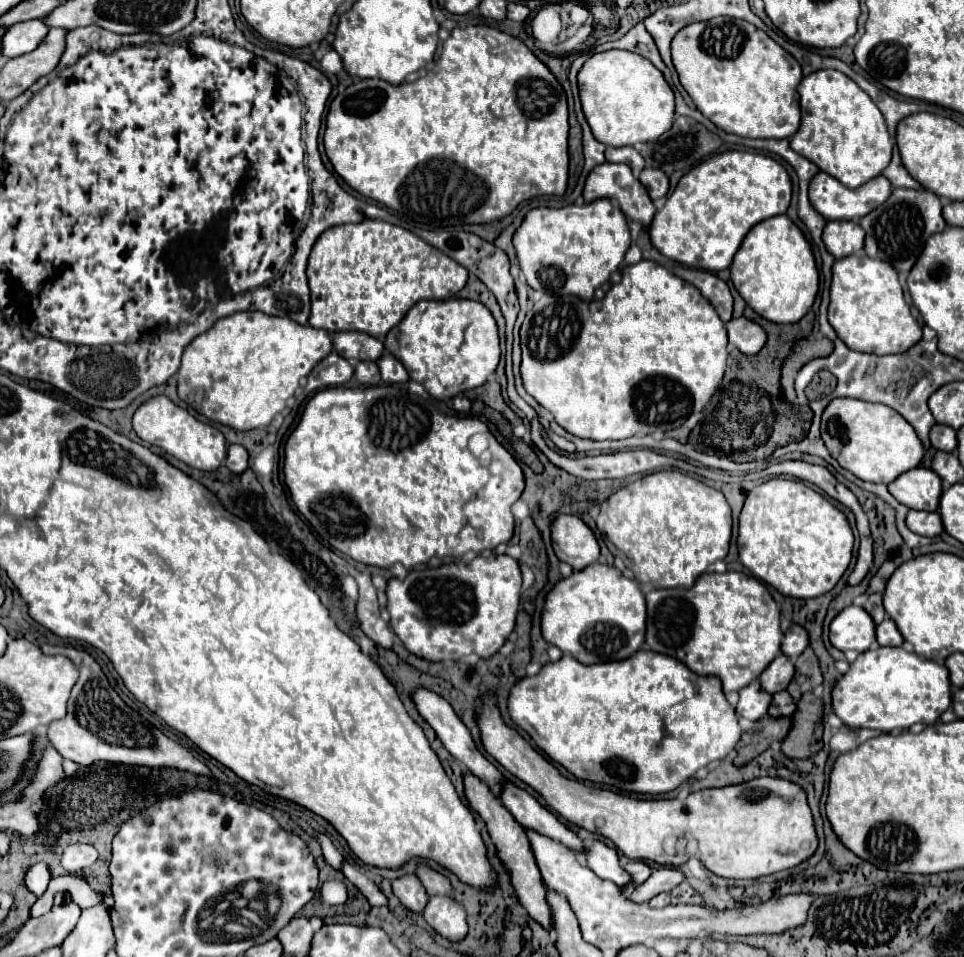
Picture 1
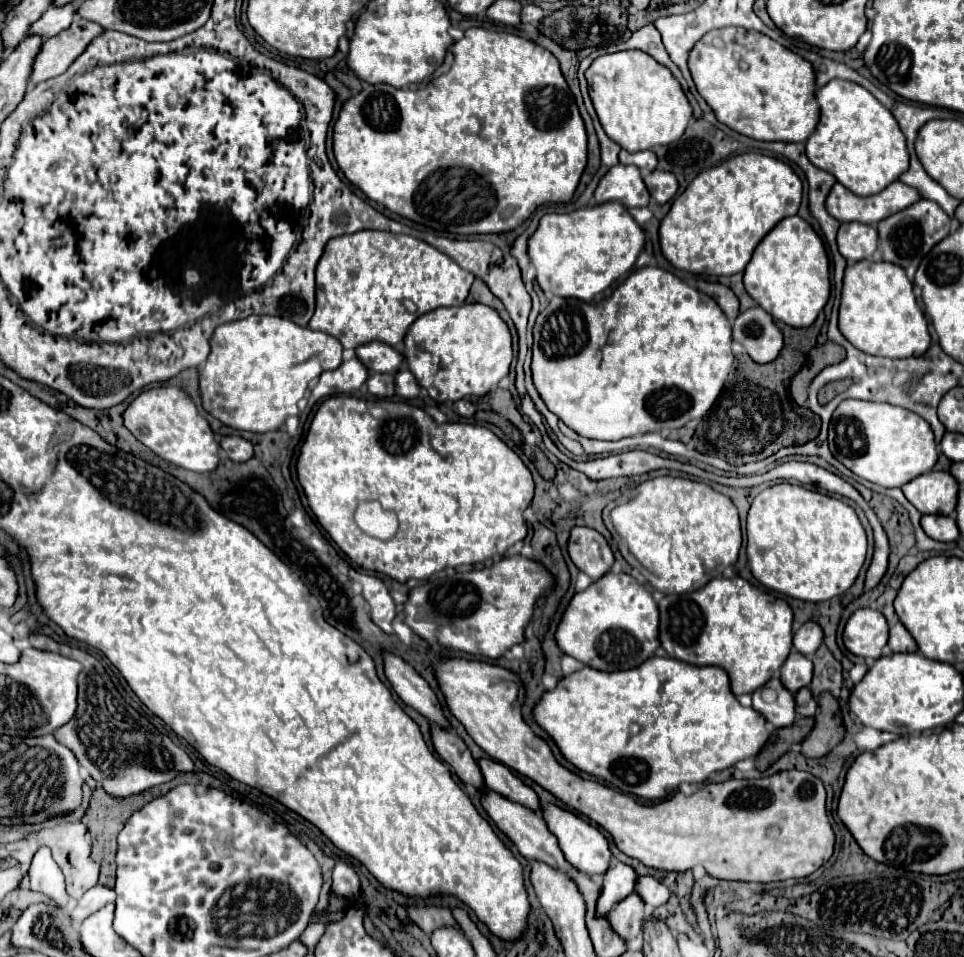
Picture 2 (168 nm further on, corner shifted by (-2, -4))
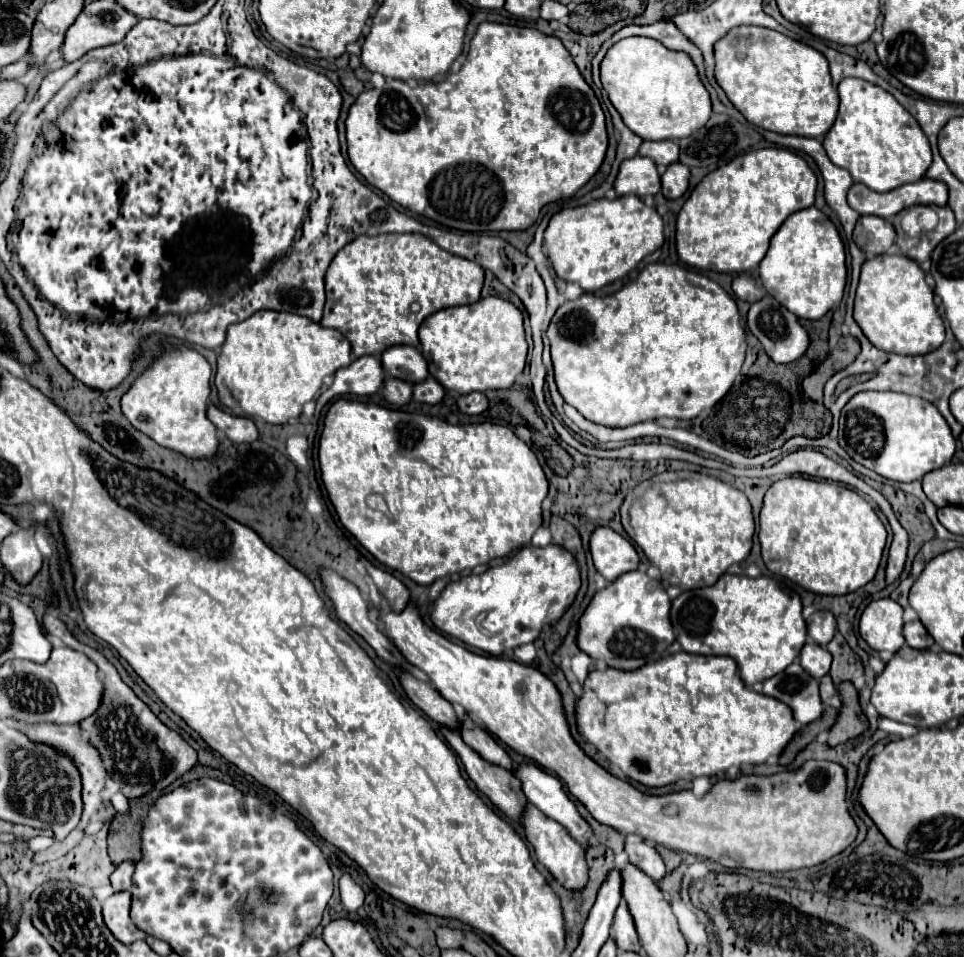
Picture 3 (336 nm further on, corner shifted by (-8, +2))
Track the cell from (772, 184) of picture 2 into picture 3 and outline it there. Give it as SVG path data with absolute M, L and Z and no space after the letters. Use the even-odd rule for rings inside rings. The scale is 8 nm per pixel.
M757 149L739 155L731 163L709 173L689 195L677 215L677 253L683 263L719 273L745 273L755 269L767 253L769 241L781 223L795 211L815 203L817 177L807 161L785 149Z

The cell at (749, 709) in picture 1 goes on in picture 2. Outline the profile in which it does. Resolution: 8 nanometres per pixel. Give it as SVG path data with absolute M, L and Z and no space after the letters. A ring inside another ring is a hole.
M777 677L769 679L761 689L753 691L753 709L757 713L761 713L765 717L765 721L771 727L789 727L795 721L795 701L793 701L793 693L789 693ZM763 689L773 689L777 693L777 699L767 703L761 695Z

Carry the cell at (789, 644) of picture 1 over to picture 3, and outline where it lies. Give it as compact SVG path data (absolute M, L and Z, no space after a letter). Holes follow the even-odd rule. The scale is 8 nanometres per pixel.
M815 611L809 619L807 619L807 631L809 631L809 637L819 643L819 645L827 645L833 635L835 635L835 617L831 611Z

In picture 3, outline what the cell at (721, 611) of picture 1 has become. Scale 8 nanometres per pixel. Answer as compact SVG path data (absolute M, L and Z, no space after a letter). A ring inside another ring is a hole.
M723 575L719 581L705 589L683 591L677 599L673 599L671 607L671 623L681 643L683 651L697 655L727 655L733 657L739 665L739 673L747 687L757 681L765 681L777 673L781 673L787 665L791 665L807 639L805 619L801 615L801 599L799 595L785 593L775 579L767 577L745 577L745 575Z

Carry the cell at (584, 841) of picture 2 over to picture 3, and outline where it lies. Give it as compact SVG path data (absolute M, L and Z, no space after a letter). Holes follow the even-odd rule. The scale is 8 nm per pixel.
M519 763L515 765L515 777L519 777L523 793L529 803L533 803L537 809L541 809L547 817L561 823L577 843L587 845L583 839L589 825L583 821L583 817L577 813L575 803L567 797L563 791L563 785L557 777L545 773L535 763Z

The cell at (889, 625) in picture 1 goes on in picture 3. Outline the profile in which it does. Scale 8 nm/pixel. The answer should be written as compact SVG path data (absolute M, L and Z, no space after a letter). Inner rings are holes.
M921 621L905 623L905 641L907 641L907 645L911 645L915 649L929 649L935 643Z

